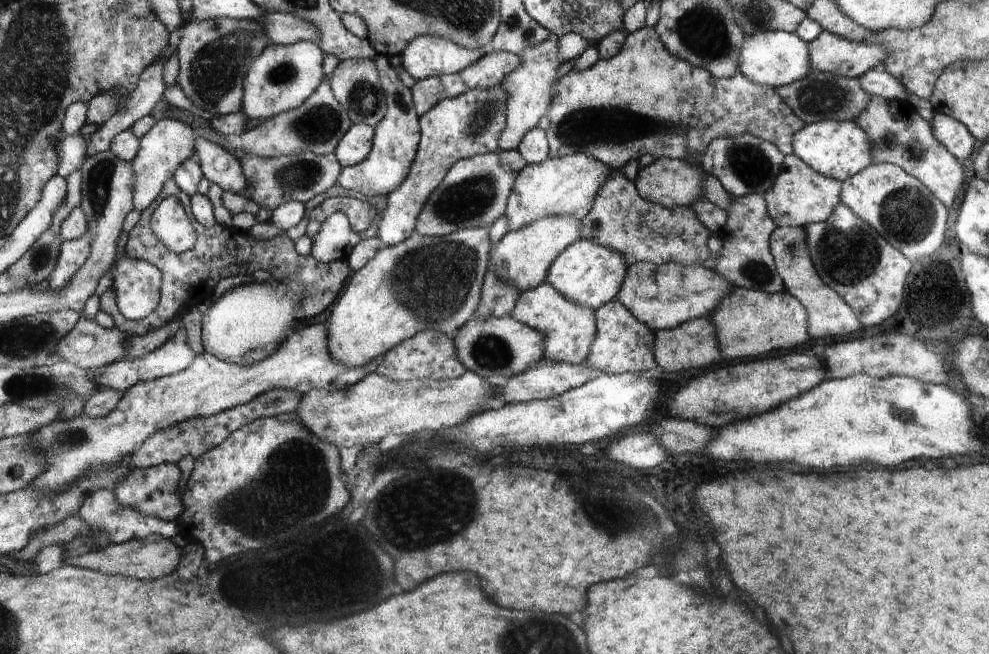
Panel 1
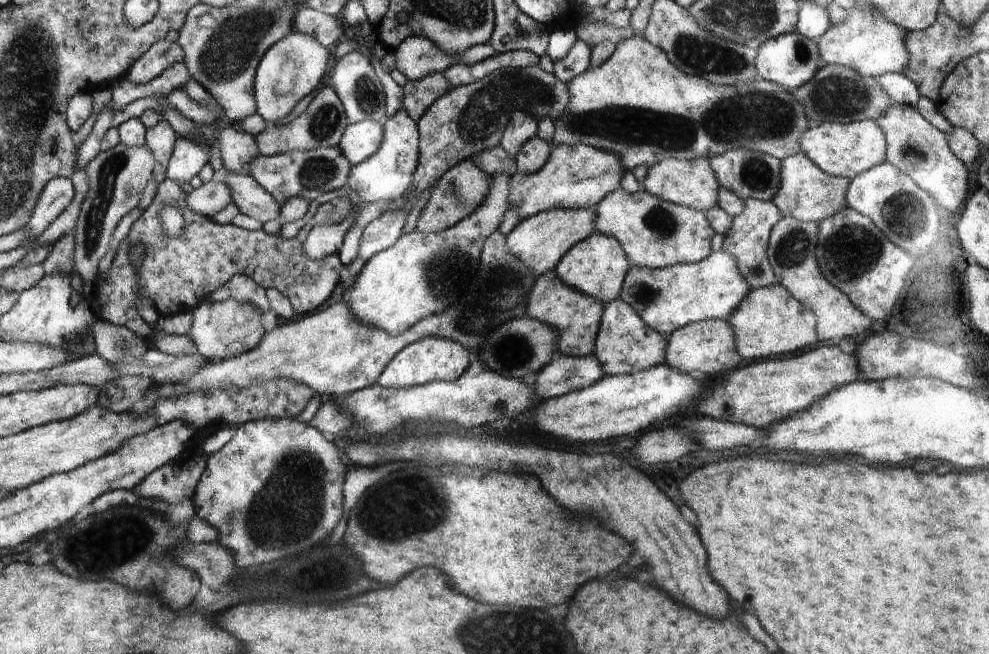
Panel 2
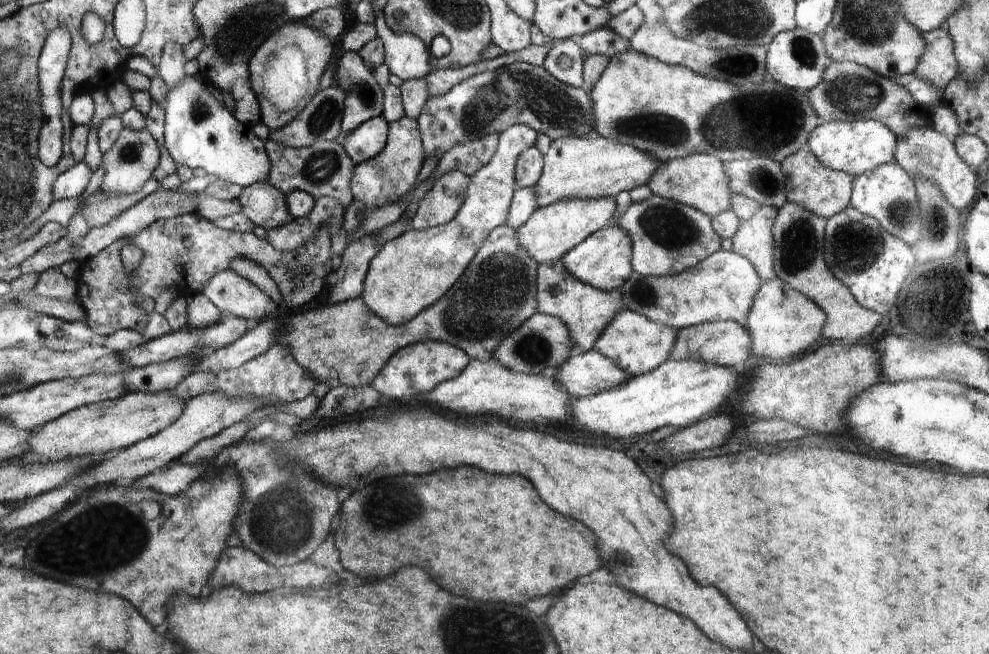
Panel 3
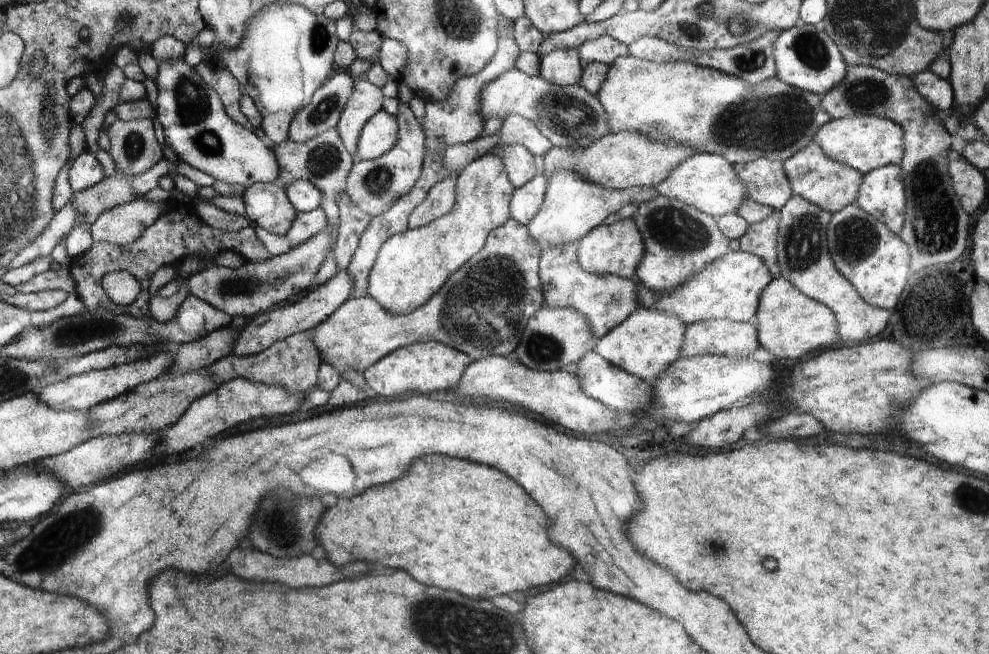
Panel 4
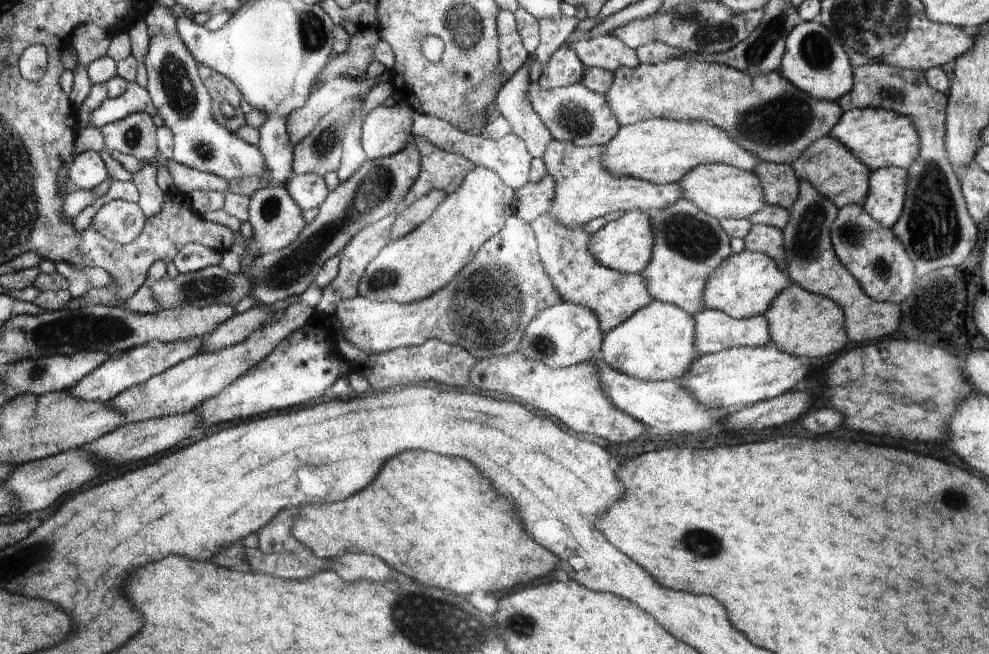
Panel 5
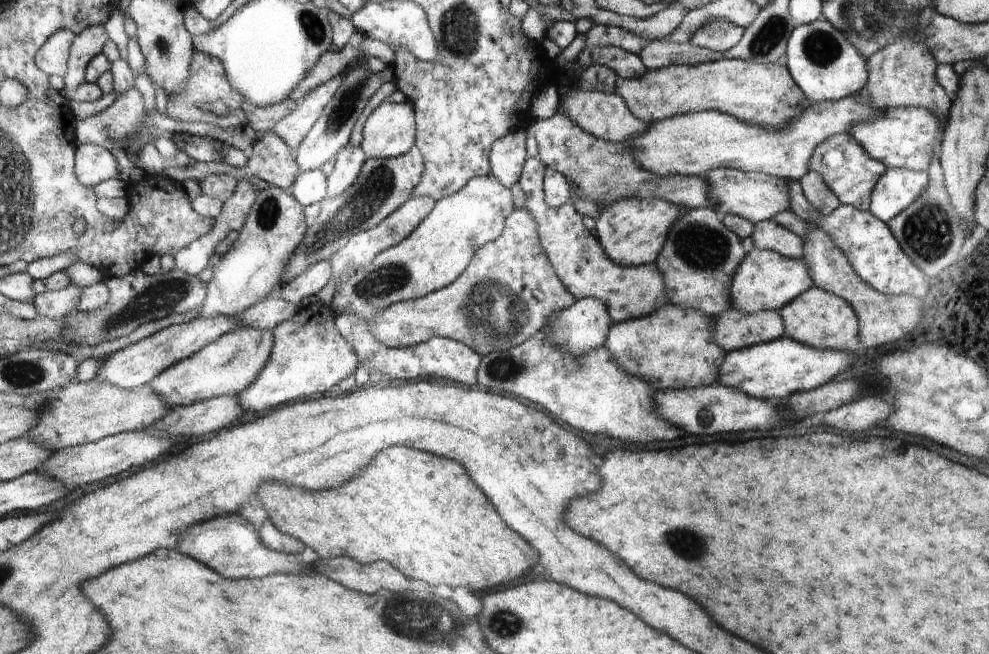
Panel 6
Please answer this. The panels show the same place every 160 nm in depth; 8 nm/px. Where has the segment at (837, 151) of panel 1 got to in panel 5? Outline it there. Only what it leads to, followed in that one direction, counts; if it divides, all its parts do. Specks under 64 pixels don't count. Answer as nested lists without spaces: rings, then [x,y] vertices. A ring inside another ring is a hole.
[[[850,109],[829,134],[840,141],[856,158],[859,158],[871,171],[888,167],[904,170],[918,156],[919,138],[910,119],[894,111],[884,109]]]

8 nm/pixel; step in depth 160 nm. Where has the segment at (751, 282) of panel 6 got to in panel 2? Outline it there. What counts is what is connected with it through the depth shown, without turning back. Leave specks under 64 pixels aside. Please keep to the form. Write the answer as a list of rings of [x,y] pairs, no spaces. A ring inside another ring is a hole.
[[[722,248],[711,251],[710,256],[695,263],[675,264],[661,269],[631,267],[623,282],[620,298],[629,303],[648,326],[663,336],[669,336],[676,329],[696,321],[728,320],[750,290],[752,288],[739,273],[739,263]]]

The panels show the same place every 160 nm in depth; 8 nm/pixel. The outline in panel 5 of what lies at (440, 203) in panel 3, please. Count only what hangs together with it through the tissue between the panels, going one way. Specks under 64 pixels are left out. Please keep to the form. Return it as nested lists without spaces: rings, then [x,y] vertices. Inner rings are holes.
[[[432,189],[426,197],[419,198],[414,204],[400,212],[396,216],[389,241],[411,233],[419,224],[428,220],[445,198],[446,194],[444,191]]]

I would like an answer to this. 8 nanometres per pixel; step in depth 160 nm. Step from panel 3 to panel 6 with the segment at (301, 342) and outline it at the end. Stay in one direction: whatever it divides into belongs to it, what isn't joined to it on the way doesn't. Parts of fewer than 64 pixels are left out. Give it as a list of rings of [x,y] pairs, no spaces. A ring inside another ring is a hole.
[[[526,206],[516,209],[516,214],[508,218],[508,230],[503,231],[504,238],[489,242],[476,258],[472,257],[464,278],[457,278],[436,294],[392,303],[367,316],[365,323],[371,335],[388,348],[419,345],[430,337],[448,337],[483,356],[522,344],[559,310],[574,305],[575,295],[555,273],[539,242],[535,218]]]

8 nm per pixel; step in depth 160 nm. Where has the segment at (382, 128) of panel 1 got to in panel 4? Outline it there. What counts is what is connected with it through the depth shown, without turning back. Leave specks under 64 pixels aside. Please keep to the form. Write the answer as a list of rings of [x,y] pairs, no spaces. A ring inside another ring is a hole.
[[[399,102],[398,141],[395,146],[381,157],[371,160],[357,161],[348,176],[348,197],[352,199],[364,213],[373,217],[387,213],[401,197],[407,196],[414,189],[416,182],[422,176],[423,162],[426,154],[426,134],[415,118],[410,106]]]

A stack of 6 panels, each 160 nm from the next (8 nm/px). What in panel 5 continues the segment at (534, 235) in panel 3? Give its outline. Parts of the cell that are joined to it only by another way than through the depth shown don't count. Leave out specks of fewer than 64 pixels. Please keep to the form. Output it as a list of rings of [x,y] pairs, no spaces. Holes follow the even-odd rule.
[[[552,139],[543,156],[547,174],[553,178],[554,192],[545,215],[560,226],[572,230],[583,229],[590,220],[616,212],[641,210],[653,213],[665,209],[683,198],[679,183],[659,185],[634,177],[616,177],[603,166],[603,147],[579,147],[574,143],[561,143]]]

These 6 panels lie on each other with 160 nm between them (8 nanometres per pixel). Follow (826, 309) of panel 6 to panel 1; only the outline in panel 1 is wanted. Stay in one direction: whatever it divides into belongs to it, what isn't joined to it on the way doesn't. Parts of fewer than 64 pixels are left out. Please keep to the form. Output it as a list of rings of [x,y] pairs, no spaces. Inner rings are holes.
[[[734,287],[723,298],[722,305],[712,314],[718,331],[719,346],[726,359],[732,362],[766,356],[776,350],[792,350],[808,342],[810,316],[803,303],[787,290],[768,294],[764,291]]]

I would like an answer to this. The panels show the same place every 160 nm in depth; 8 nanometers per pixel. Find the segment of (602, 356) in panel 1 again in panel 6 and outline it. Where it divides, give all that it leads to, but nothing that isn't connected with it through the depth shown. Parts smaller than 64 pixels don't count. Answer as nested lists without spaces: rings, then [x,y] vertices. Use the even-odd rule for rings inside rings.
[[[668,303],[654,313],[642,318],[619,323],[611,323],[605,347],[611,351],[612,358],[629,375],[649,382],[654,390],[691,389],[716,383],[719,366],[723,364],[724,352],[714,341],[711,333],[713,320],[702,311],[679,307]]]

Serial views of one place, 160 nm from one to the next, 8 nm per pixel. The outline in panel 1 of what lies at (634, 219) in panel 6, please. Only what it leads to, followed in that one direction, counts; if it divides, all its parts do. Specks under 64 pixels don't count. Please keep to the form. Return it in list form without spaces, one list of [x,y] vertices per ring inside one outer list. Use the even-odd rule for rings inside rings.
[[[579,239],[559,254],[554,264],[550,266],[546,281],[567,299],[595,311],[599,306],[616,300],[619,290],[626,280],[627,267],[628,264],[623,255],[609,248]]]

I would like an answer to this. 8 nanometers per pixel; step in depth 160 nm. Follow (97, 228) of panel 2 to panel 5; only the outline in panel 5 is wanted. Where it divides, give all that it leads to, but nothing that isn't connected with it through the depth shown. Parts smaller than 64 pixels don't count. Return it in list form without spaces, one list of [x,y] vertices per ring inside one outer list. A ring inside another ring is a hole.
[[[147,112],[132,113],[100,128],[108,150],[132,154],[147,163],[154,160],[158,150],[156,129],[156,124]]]

